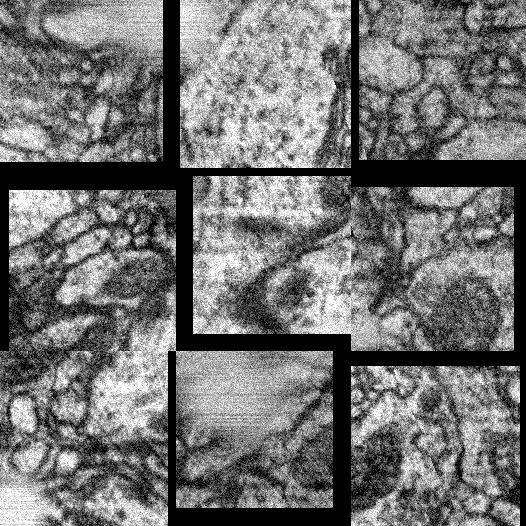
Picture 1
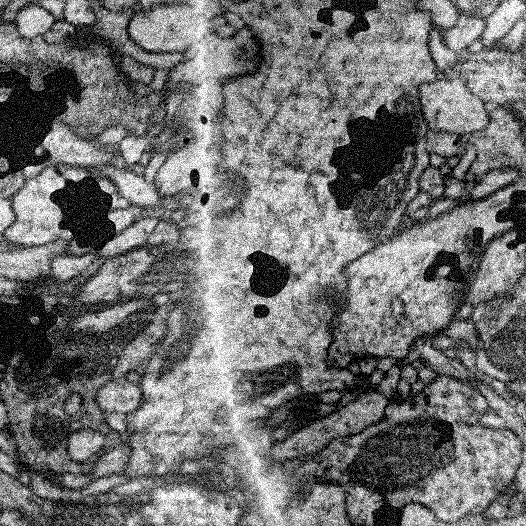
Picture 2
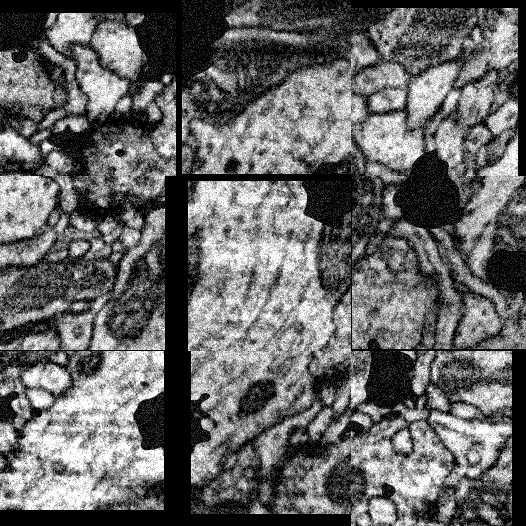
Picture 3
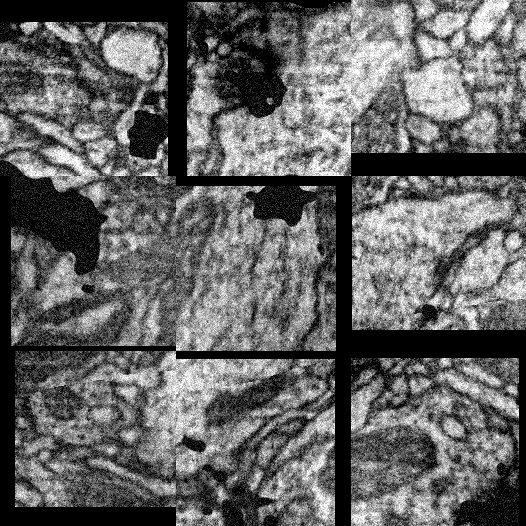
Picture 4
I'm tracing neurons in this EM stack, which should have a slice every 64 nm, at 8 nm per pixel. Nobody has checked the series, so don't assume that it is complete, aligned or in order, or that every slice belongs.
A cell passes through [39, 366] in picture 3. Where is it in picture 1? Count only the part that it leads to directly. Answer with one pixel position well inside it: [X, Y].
[66, 407]

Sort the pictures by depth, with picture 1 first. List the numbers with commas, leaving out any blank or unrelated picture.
1, 2, 4, 3

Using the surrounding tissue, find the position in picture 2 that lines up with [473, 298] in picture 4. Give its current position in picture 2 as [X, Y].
[496, 316]

